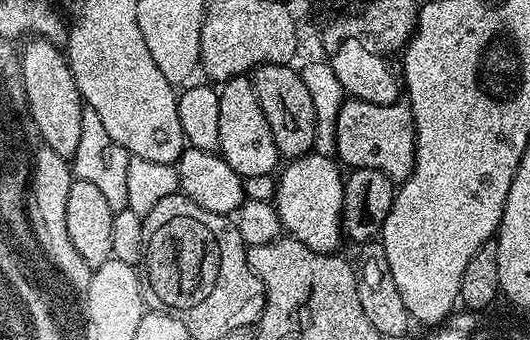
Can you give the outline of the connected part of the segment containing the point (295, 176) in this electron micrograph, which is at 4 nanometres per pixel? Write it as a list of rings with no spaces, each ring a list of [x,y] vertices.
[[[316,152],[292,159],[286,166],[289,167],[285,171],[280,171],[275,191],[275,205],[282,227],[288,237],[307,244],[307,248],[324,254],[334,253],[337,245],[343,242],[341,209],[345,178],[342,167],[330,155]]]

